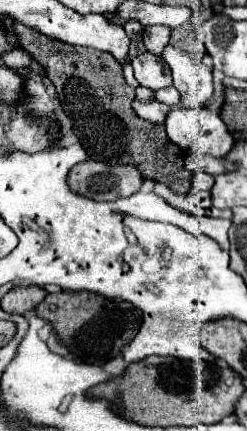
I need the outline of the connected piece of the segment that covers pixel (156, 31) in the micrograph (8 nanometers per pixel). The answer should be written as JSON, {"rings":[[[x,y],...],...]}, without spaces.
{"rings":[[[164,25],[148,27],[143,34],[147,51],[154,55],[162,55],[162,49],[168,45],[168,41],[170,41],[170,27],[164,27]]]}

